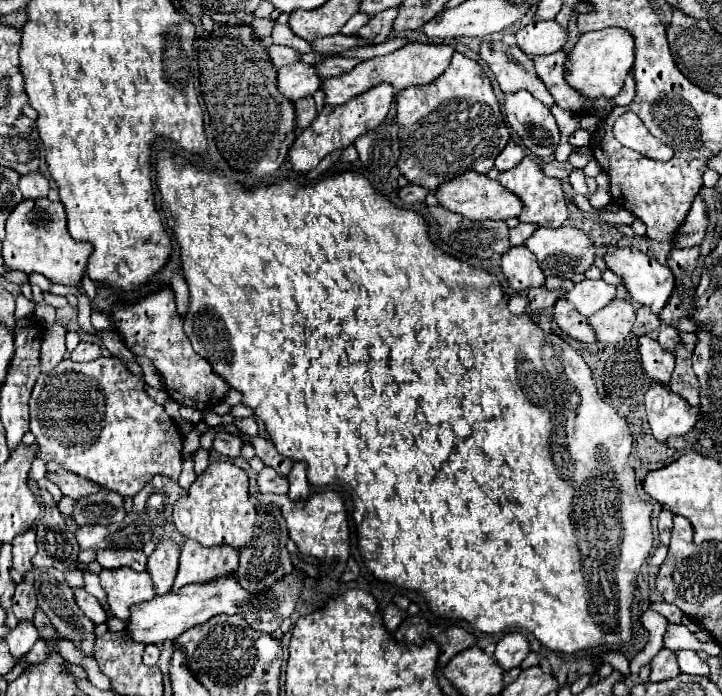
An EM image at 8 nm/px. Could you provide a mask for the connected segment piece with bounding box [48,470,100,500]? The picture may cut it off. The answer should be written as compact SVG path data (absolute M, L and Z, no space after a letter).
M58 470L58 472L50 472L48 480L52 480L66 496L70 498L84 498L90 494L96 494L100 490L100 486L96 486L94 482L88 482L86 478L80 478L68 470Z

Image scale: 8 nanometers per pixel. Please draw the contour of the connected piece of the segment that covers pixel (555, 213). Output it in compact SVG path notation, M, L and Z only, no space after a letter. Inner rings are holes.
M524 156L522 162L506 172L498 174L498 182L502 182L502 186L510 192L514 192L516 196L520 196L520 200L524 202L524 210L518 216L520 222L536 222L540 226L548 226L548 228L558 228L564 224L564 220L568 218L568 208L566 208L566 198L562 194L562 182L558 178L550 178L544 174L544 170L540 168L538 162L534 162L532 158Z

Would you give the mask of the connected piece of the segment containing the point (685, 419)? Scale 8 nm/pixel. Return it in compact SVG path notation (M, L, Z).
M652 382L644 404L652 434L660 442L666 442L670 436L688 434L698 422L698 414L692 414L690 404L662 382Z

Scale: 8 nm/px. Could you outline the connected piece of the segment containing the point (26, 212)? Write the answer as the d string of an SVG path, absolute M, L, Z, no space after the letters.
M48 198L22 200L6 220L6 238L2 256L4 264L10 270L22 270L26 274L38 272L56 284L76 286L82 280L90 252L92 252L90 242L78 242L70 238L66 230L64 206L60 202L52 202Z

